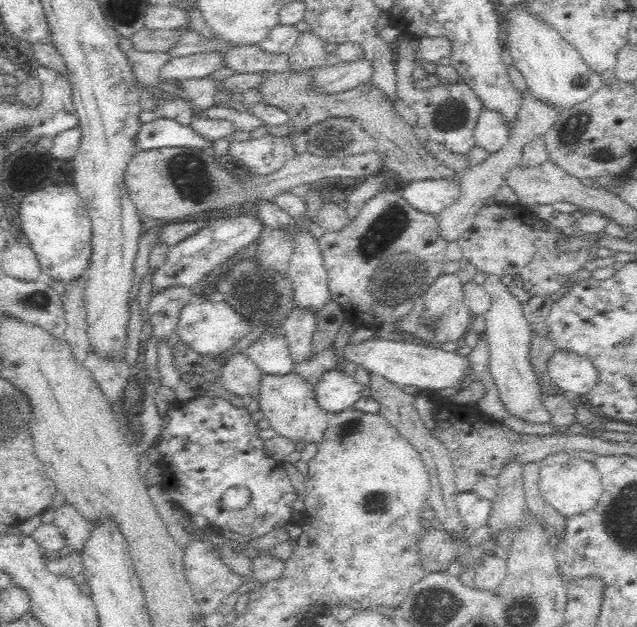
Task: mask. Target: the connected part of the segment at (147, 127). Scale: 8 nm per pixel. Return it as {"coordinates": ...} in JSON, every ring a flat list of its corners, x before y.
{"coordinates":[[158,118,146,124,141,124,136,136,136,153,155,149,193,149,214,153,214,143,203,138,190,126,179,124,167,118]]}

